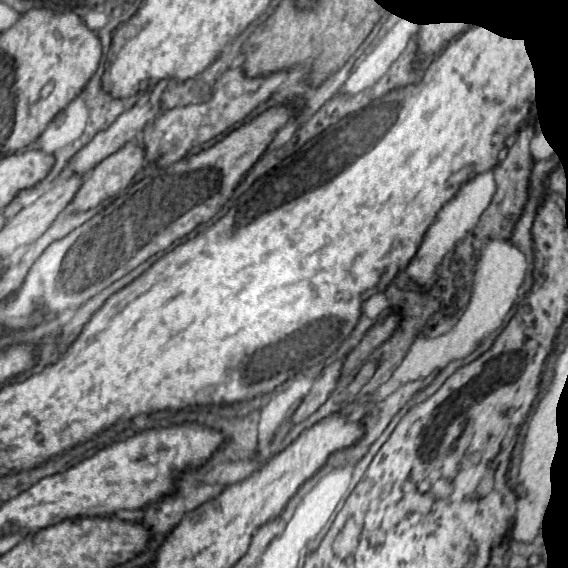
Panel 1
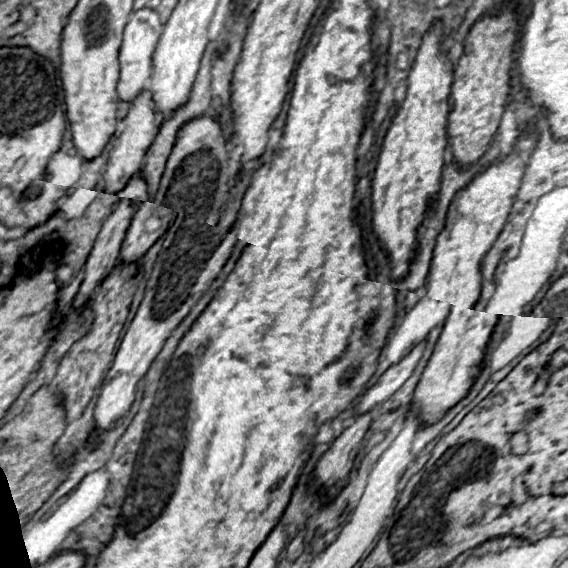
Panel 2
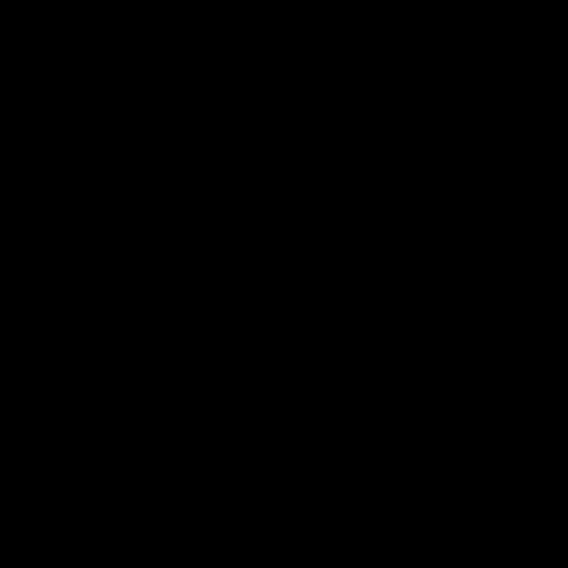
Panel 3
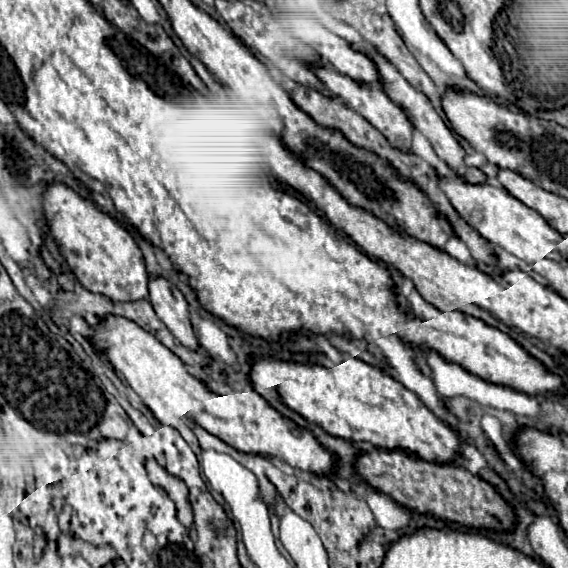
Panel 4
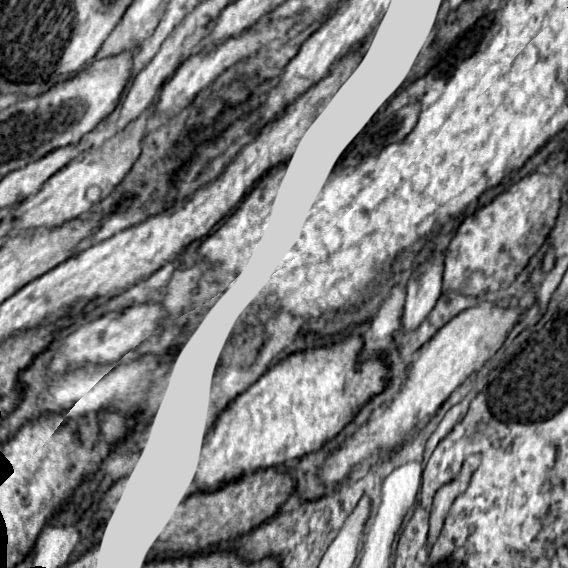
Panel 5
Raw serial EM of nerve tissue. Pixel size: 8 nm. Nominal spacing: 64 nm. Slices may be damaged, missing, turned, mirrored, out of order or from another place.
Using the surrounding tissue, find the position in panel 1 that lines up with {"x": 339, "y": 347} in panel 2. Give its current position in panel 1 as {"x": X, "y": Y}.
{"x": 289, "y": 327}

